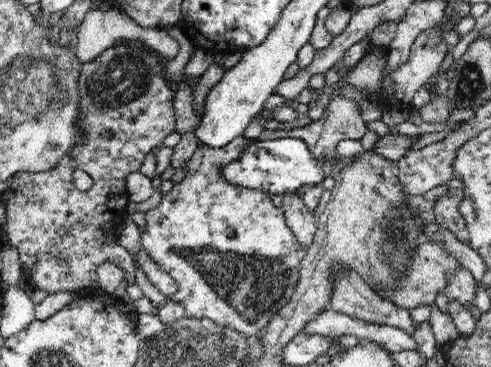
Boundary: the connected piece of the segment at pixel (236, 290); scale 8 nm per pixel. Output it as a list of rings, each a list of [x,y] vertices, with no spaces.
[[[243,135],[228,143],[228,146],[222,149],[213,149],[212,147],[198,147],[192,161],[188,163],[186,175],[182,175],[180,183],[174,183],[170,192],[161,197],[160,204],[145,213],[147,227],[145,233],[141,234],[141,245],[147,249],[147,252],[155,257],[155,261],[161,263],[161,268],[176,281],[177,291],[167,297],[167,301],[180,302],[184,306],[186,318],[208,318],[218,326],[226,326],[247,336],[257,336],[264,327],[268,325],[270,319],[274,318],[276,312],[288,303],[295,291],[298,280],[298,269],[300,260],[302,259],[305,249],[296,239],[294,232],[289,228],[287,219],[280,206],[276,206],[272,202],[271,193],[254,189],[253,187],[242,187],[237,183],[230,183],[225,179],[221,169],[230,165],[230,163],[238,163],[244,157],[244,153],[248,151],[248,147],[252,147],[253,139],[245,138]]]

